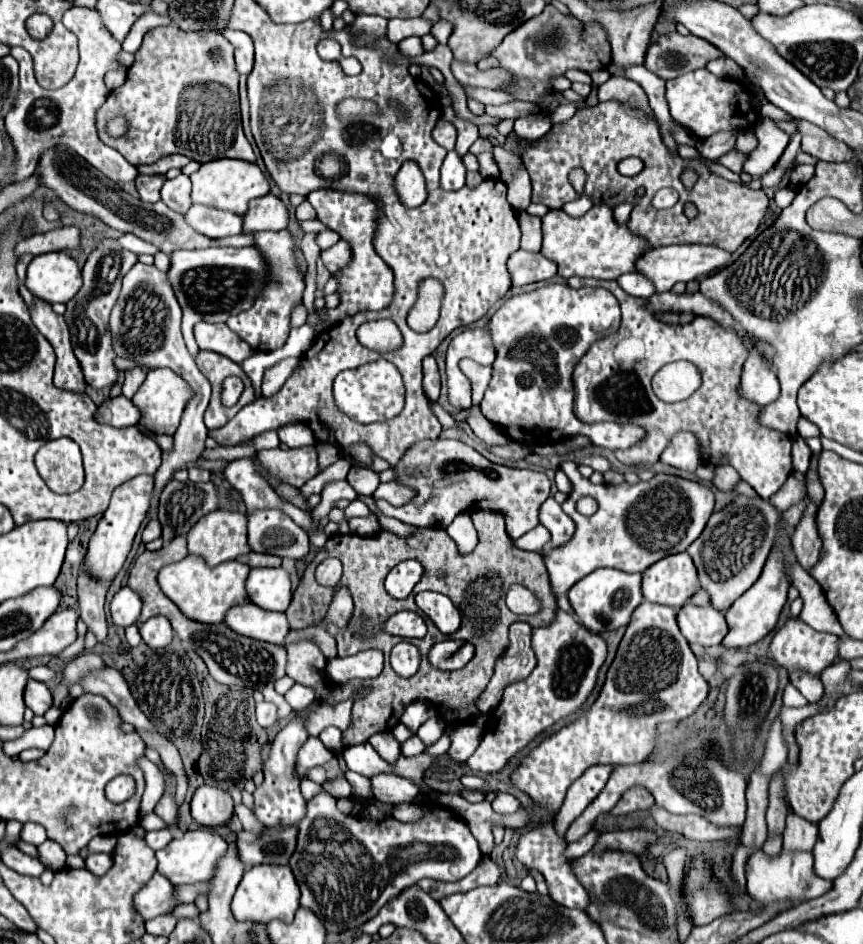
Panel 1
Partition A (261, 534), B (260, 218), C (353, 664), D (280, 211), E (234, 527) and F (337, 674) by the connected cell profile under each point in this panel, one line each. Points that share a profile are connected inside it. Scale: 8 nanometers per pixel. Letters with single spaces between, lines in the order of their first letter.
A
B D
C F
E

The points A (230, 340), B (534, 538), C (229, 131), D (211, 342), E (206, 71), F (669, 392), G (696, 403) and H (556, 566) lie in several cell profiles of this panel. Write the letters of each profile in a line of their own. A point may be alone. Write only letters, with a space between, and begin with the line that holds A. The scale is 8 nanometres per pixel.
A D
B
C E
F
G
H

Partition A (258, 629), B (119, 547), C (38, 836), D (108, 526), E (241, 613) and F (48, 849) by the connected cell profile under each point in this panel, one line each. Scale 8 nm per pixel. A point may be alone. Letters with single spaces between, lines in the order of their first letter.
A E
B D
C
F

